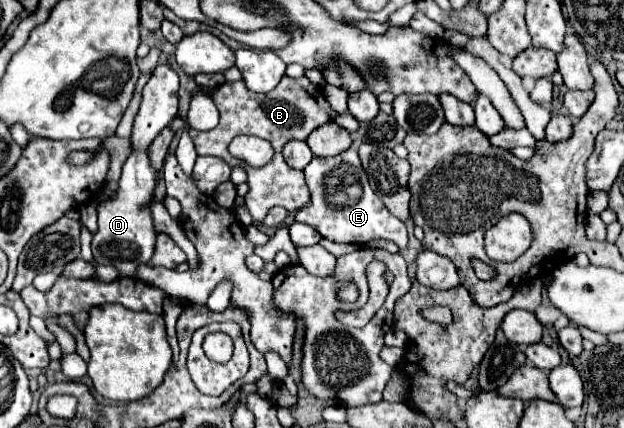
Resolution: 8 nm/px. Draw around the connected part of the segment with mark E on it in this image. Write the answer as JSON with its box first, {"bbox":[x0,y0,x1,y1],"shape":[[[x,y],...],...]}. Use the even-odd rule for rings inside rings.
{"bbox":[296,149,408,249],"shape":[[[348,149],[342,155],[322,159],[314,157],[310,165],[304,169],[306,183],[310,187],[312,199],[306,207],[302,207],[296,213],[298,223],[312,225],[320,235],[334,243],[352,243],[352,245],[364,245],[372,239],[390,239],[394,241],[400,249],[408,245],[408,233],[406,225],[394,217],[382,199],[370,189],[366,171],[360,165],[356,149]],[[330,189],[332,189],[332,199],[338,199],[338,205],[330,203]]]}

